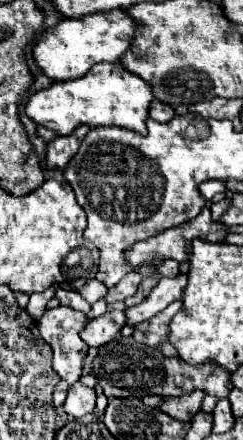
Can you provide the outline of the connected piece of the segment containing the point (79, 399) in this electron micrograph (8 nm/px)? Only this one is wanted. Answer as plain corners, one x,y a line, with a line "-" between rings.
76,382
74,386
70,386
68,390
68,398
64,402
64,412
72,418
80,418
88,412
94,412
96,408
96,392
94,388
88,388
80,382

